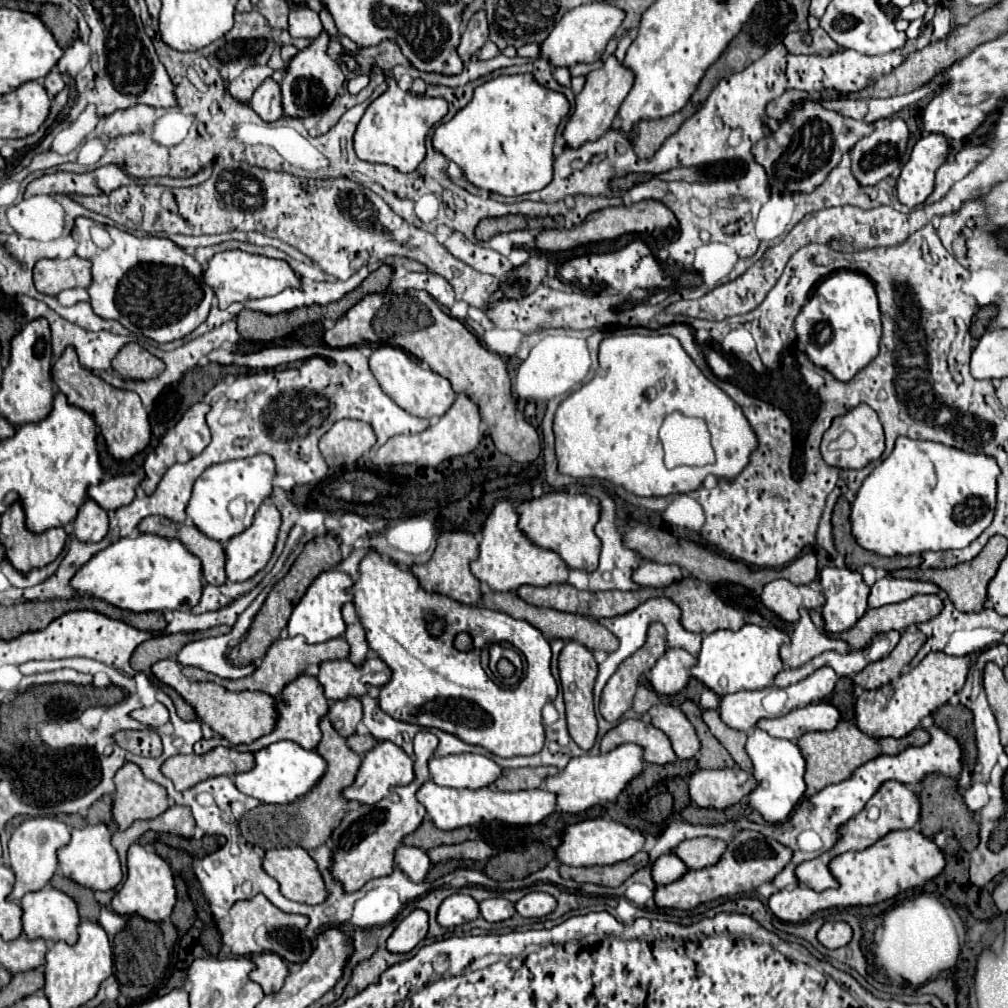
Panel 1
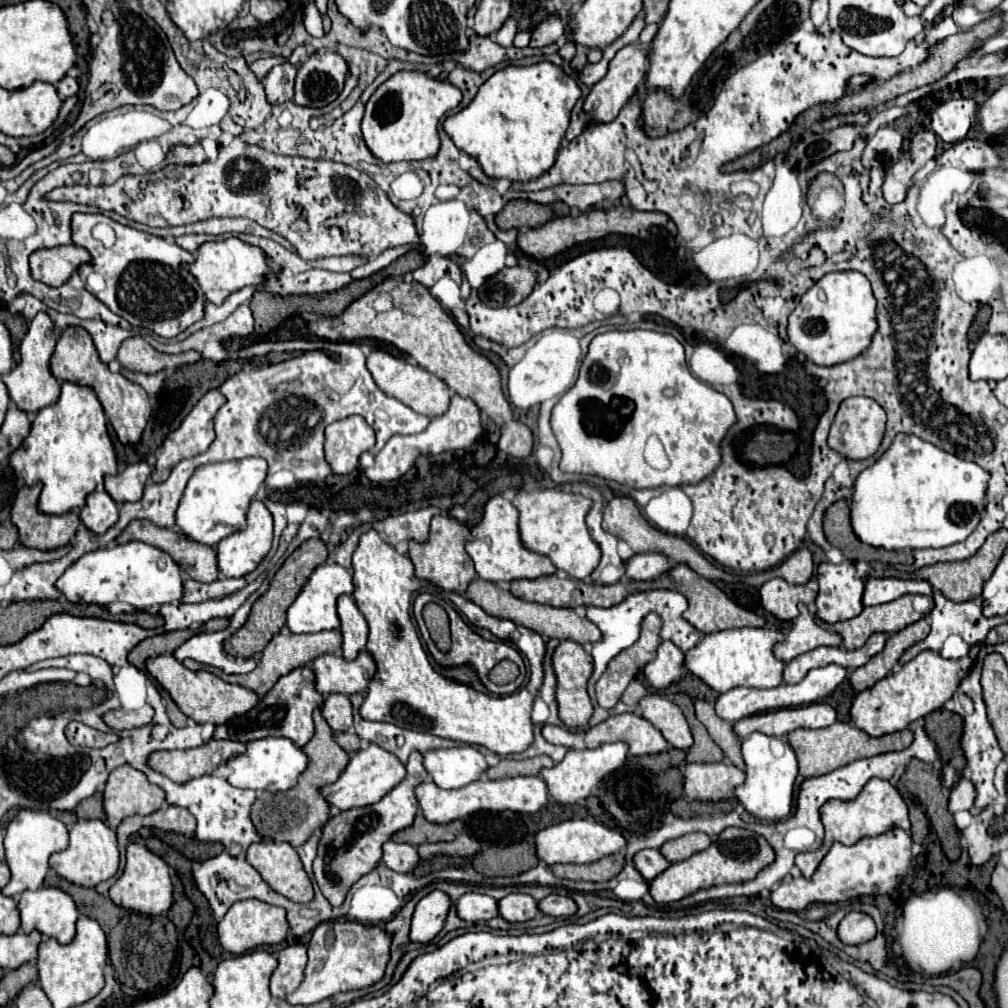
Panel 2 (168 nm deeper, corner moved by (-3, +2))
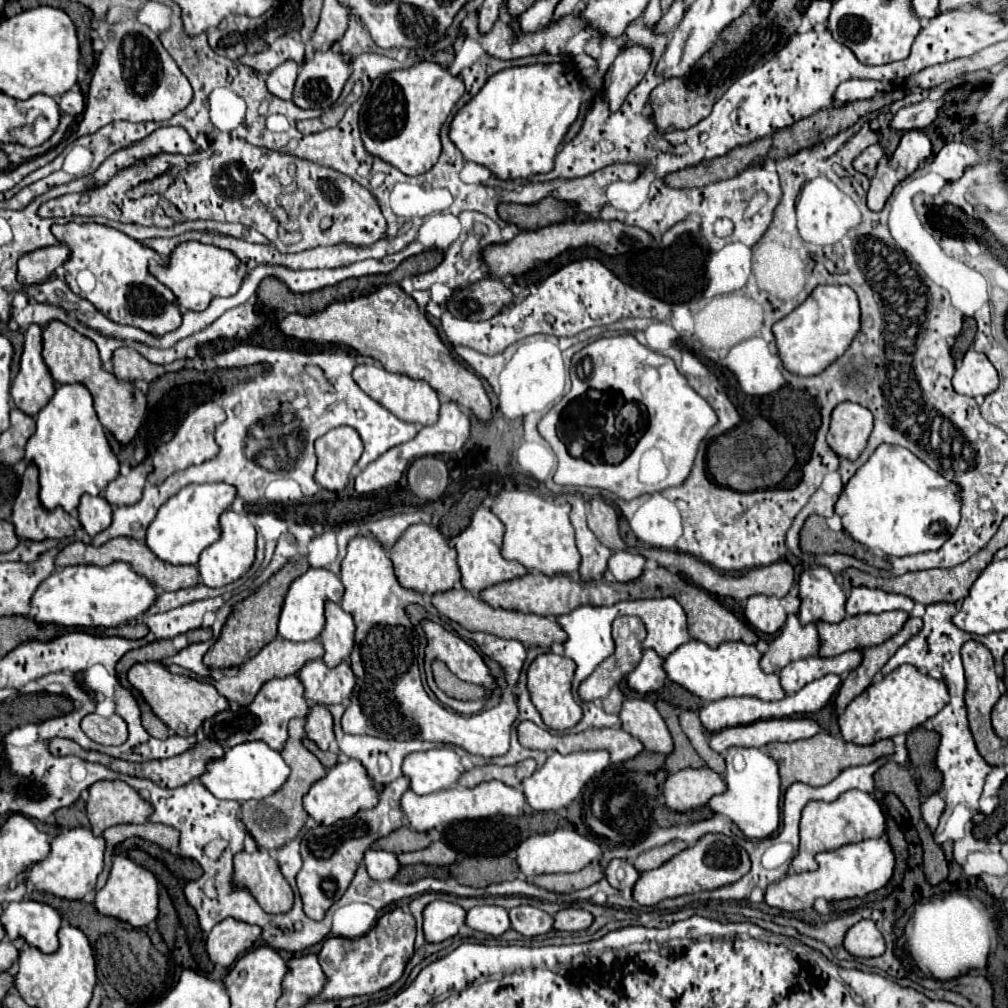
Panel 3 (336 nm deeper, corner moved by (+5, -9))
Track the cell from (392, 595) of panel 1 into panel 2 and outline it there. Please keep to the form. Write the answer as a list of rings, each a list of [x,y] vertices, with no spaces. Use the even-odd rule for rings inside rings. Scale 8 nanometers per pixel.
[[[371,529],[361,535],[359,547],[353,555],[353,571],[353,599],[369,623],[367,651],[377,663],[377,675],[371,681],[365,701],[361,705],[361,717],[369,721],[387,721],[411,731],[433,733],[451,741],[483,745],[503,757],[529,749],[535,739],[531,709],[543,685],[545,641],[541,639],[541,635],[527,627],[519,627],[509,619],[493,617],[473,601],[453,593],[453,603],[457,611],[461,611],[469,623],[489,629],[501,639],[509,639],[511,633],[519,631],[517,649],[521,649],[531,663],[529,683],[517,693],[501,697],[479,693],[471,685],[449,679],[431,667],[409,615],[411,597],[425,587],[425,581],[415,577],[413,563],[407,555],[399,555],[377,535],[377,531]]]

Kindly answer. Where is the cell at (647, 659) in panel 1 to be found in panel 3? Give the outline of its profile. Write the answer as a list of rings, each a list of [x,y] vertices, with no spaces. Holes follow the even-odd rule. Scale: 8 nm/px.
[[[619,616],[613,620],[613,642],[615,642],[615,652],[605,658],[605,662],[601,662],[601,666],[597,666],[597,670],[593,670],[593,674],[589,678],[585,678],[581,684],[579,684],[579,698],[581,700],[601,700],[609,694],[609,690],[621,682],[625,678],[625,674],[629,670],[633,670],[637,666],[637,662],[641,660],[641,654],[643,654],[643,648],[641,648],[641,642],[645,640],[645,626],[641,622],[641,618],[637,616]]]

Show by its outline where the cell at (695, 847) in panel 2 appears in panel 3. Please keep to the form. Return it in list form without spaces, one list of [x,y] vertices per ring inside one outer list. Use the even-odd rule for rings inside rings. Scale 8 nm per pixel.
[[[673,840],[673,842],[667,842],[663,846],[655,846],[655,848],[643,852],[643,854],[639,854],[635,860],[631,860],[631,864],[639,872],[645,872],[645,870],[651,870],[651,868],[657,868],[657,866],[665,864],[669,858],[673,858],[673,854],[679,854],[685,848],[687,848],[685,842]]]

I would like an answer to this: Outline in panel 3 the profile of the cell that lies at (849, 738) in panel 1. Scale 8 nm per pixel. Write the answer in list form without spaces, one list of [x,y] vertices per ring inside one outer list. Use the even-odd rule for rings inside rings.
[[[817,732],[813,738],[797,740],[797,742],[791,742],[791,744],[781,744],[781,742],[767,744],[769,756],[779,766],[783,790],[793,782],[803,782],[803,784],[809,784],[809,786],[825,786],[833,778],[837,778],[839,772],[843,772],[849,766],[871,764],[873,760],[877,760],[881,756],[891,756],[893,748],[895,748],[893,740],[879,740],[879,742],[869,744],[869,746],[857,746],[857,744],[845,742],[843,738],[835,738],[827,732]]]

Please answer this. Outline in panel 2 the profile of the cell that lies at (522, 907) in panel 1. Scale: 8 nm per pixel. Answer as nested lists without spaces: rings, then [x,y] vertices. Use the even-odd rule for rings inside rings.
[[[555,893],[537,901],[537,907],[541,913],[551,915],[551,917],[569,917],[577,911],[577,905],[571,897],[563,897],[563,895],[555,895]]]

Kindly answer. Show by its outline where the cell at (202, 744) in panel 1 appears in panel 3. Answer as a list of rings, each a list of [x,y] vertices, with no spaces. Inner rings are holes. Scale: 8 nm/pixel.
[[[285,676],[285,678],[273,678],[267,680],[261,690],[257,692],[255,700],[251,704],[247,704],[241,710],[223,710],[217,712],[213,718],[205,720],[203,730],[209,738],[213,738],[215,742],[219,742],[223,748],[229,746],[237,746],[241,742],[251,742],[251,740],[263,740],[265,744],[269,744],[269,748],[273,750],[281,750],[285,740],[287,740],[287,724],[291,718],[303,718],[307,716],[309,708],[305,704],[303,698],[303,686],[299,682],[297,676]]]

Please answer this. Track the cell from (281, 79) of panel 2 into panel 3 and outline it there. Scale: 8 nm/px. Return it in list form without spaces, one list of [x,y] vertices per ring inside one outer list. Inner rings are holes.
[[[287,60],[281,66],[277,66],[277,70],[267,74],[269,92],[283,98],[283,100],[291,100],[297,72],[299,72],[299,64],[293,62],[293,60]]]

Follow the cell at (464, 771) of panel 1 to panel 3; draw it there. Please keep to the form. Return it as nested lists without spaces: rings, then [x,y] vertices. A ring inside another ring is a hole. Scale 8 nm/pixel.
[[[433,748],[425,752],[411,752],[403,760],[403,776],[411,780],[415,794],[431,794],[445,790],[457,782],[465,772],[453,748]]]

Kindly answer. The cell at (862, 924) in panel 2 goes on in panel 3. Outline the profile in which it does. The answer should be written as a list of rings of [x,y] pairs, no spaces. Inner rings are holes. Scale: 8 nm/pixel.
[[[861,920],[845,936],[845,948],[859,958],[877,958],[885,952],[885,940],[873,920]]]

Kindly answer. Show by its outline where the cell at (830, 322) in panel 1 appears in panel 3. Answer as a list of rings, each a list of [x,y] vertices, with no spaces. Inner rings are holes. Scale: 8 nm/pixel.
[[[817,286],[791,314],[773,324],[773,336],[783,366],[797,376],[821,374],[833,364],[859,330],[859,302],[849,286]]]

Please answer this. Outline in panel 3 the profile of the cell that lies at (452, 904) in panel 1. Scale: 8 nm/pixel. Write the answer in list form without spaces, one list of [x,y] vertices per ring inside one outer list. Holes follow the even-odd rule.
[[[475,906],[467,912],[467,926],[489,936],[501,936],[511,928],[511,920],[501,906]]]

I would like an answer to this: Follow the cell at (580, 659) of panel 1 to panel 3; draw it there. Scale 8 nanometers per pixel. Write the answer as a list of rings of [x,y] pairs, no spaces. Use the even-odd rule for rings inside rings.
[[[553,652],[539,654],[527,668],[527,690],[533,706],[539,710],[543,722],[551,730],[567,730],[581,720],[581,706],[571,696],[571,678],[573,678],[573,660],[557,656]]]

